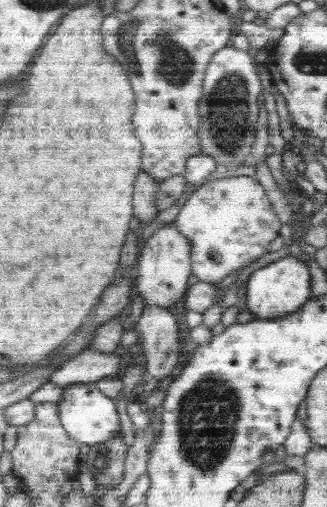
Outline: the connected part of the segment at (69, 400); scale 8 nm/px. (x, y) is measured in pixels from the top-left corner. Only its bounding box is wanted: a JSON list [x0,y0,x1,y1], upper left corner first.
[52,382,122,445]

